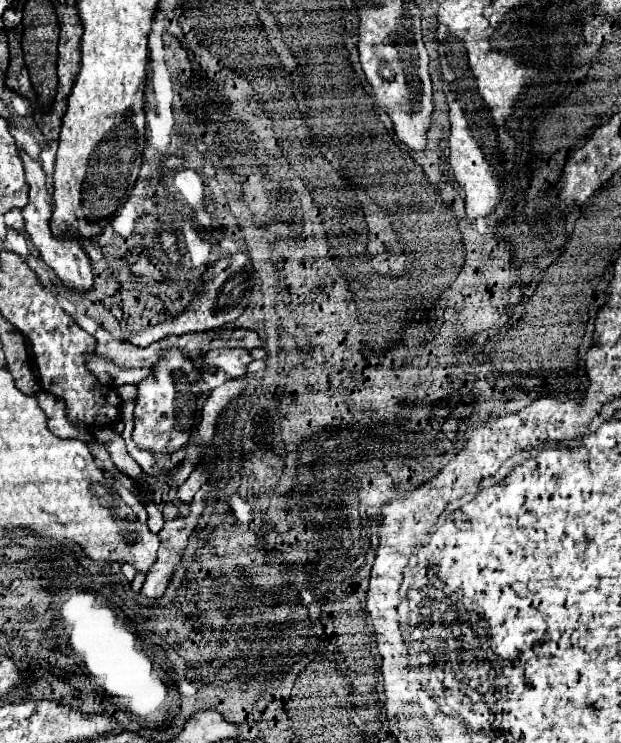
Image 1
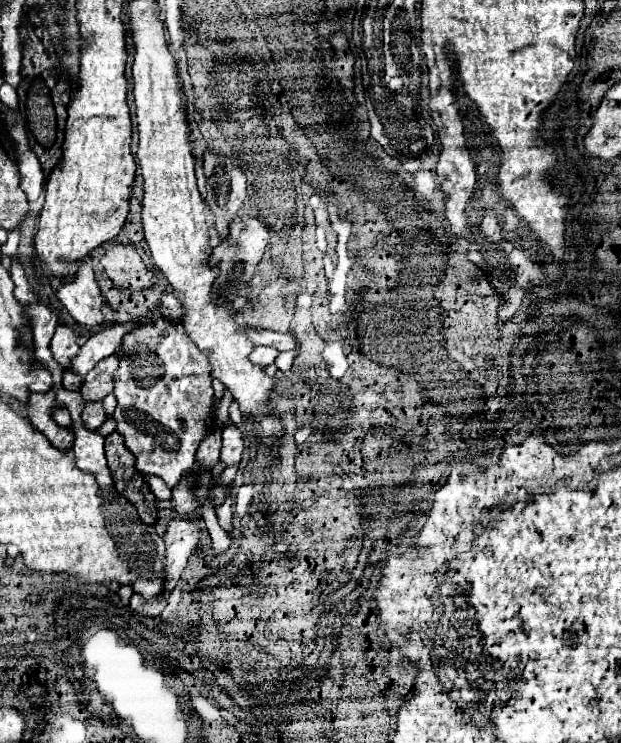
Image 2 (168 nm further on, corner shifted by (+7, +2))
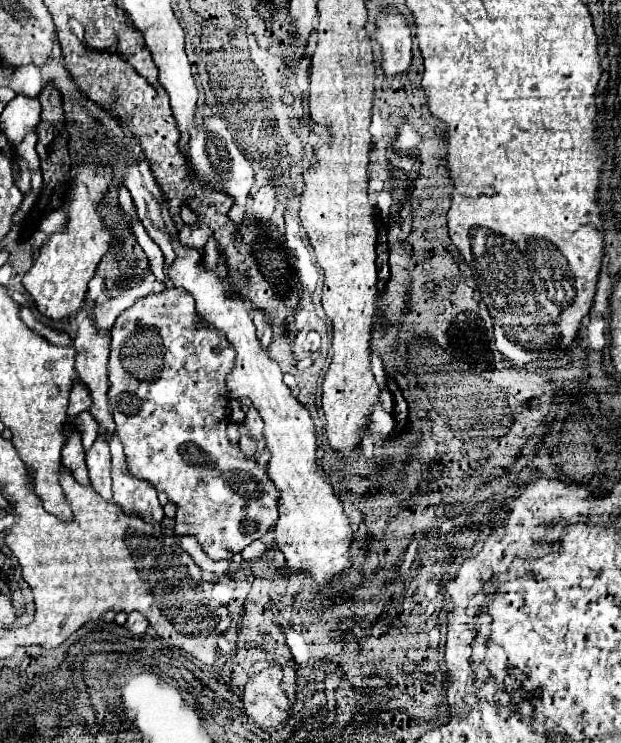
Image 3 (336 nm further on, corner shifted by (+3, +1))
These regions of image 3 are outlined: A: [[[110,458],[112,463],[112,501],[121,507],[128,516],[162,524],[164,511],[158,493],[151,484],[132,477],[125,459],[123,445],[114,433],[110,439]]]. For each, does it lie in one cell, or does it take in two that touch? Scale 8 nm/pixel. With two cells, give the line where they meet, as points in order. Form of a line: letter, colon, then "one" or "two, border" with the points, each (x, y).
A: one

